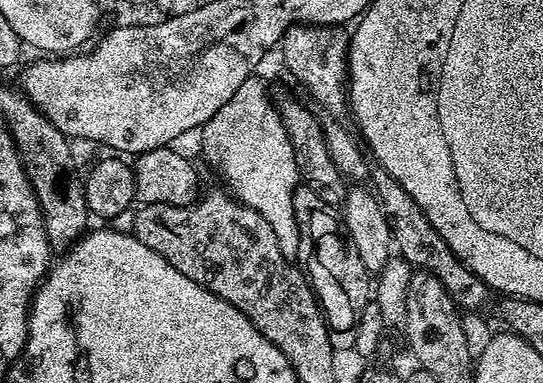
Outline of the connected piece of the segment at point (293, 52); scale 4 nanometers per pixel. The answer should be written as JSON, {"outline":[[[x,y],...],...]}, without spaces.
{"outline":[[[296,25],[284,33],[281,40],[283,63],[287,71],[305,90],[327,110],[331,117],[339,117],[349,107],[347,98],[347,44],[349,35],[342,26],[317,27]]]}

